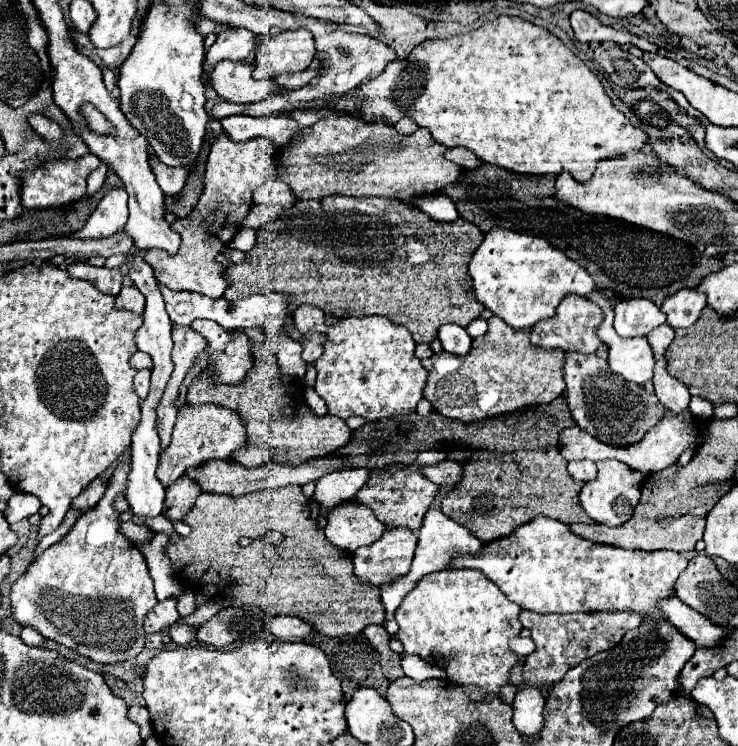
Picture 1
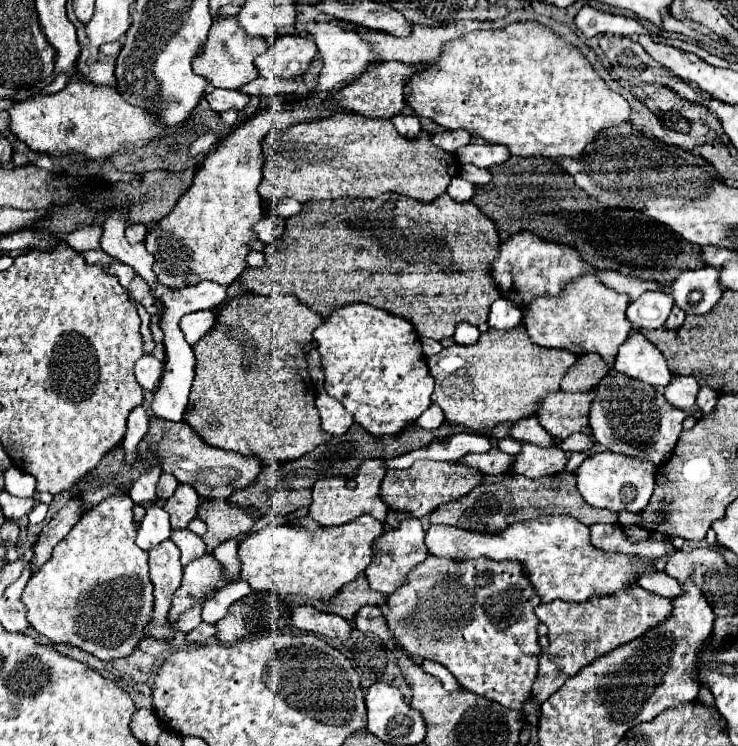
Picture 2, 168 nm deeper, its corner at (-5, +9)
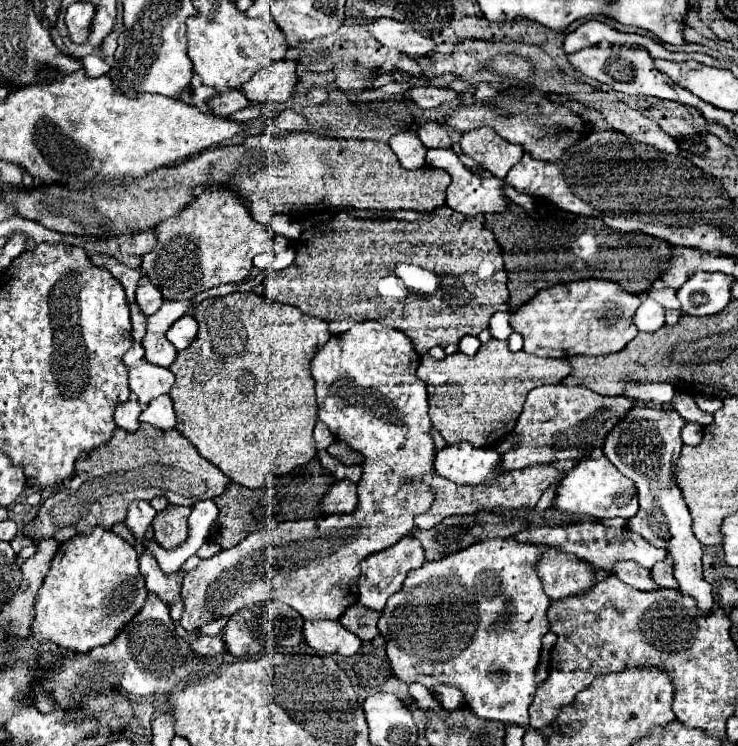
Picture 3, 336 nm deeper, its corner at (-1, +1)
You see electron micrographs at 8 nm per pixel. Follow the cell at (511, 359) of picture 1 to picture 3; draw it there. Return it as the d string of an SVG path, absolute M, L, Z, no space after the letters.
M490 339L486 345L482 345L478 349L478 353L474 357L468 357L460 351L454 355L446 355L446 359L442 359L442 361L436 361L430 355L422 355L416 375L420 381L426 383L432 425L438 429L438 433L444 437L444 441L448 445L468 441L474 447L492 447L498 439L502 439L514 431L514 425L518 421L518 415L526 401L526 395L534 387L560 383L564 377L570 375L570 369L572 367L570 367L568 359L542 359L542 357L528 355L524 351L512 353L508 349L506 341Z

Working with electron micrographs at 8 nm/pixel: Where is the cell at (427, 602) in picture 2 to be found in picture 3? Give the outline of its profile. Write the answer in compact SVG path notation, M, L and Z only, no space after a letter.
M490 539L410 571L404 587L386 601L386 609L378 619L394 675L404 683L422 683L424 687L456 687L476 717L528 729L528 707L536 693L534 673L540 661L542 637L550 631L546 619L550 599L536 573L540 557L542 547L536 543Z

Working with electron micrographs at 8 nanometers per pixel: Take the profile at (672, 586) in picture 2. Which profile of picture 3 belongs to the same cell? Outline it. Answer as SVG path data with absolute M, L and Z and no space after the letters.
M620 561L616 563L614 567L606 569L608 577L616 577L620 581L624 581L626 585L632 585L636 589L642 589L642 591L650 591L650 589L656 589L652 577L650 577L650 569L638 565L638 563L630 563L630 561Z

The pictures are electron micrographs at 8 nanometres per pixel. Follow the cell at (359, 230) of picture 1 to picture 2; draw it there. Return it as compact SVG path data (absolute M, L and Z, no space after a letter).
M394 193L374 199L340 197L336 201L306 201L304 209L286 221L284 235L266 247L266 263L262 267L246 267L238 277L246 293L290 293L322 317L348 303L368 303L412 321L420 337L436 341L452 337L454 327L462 321L472 325L484 323L490 305L500 297L488 271L498 251L494 223L474 203L456 203L446 193L430 203Z

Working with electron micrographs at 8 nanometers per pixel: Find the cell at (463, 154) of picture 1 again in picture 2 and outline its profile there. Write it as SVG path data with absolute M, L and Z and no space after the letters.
M458 129L458 131L444 131L444 133L438 133L432 137L432 143L442 147L446 153L456 153L460 147L472 143L472 137L468 131L464 129Z

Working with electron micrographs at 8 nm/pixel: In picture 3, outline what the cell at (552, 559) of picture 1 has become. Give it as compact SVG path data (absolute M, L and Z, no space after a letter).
M546 547L538 563L538 575L552 601L576 595L594 585L594 569L588 563L552 547Z

